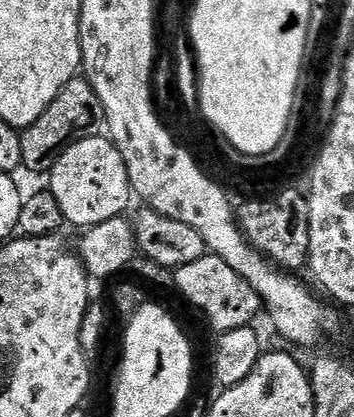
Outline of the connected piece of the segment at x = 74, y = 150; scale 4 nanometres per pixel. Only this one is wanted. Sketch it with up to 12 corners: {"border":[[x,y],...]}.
{"border":[[107,137],[77,141],[49,172],[68,224],[96,227],[133,203]]}

